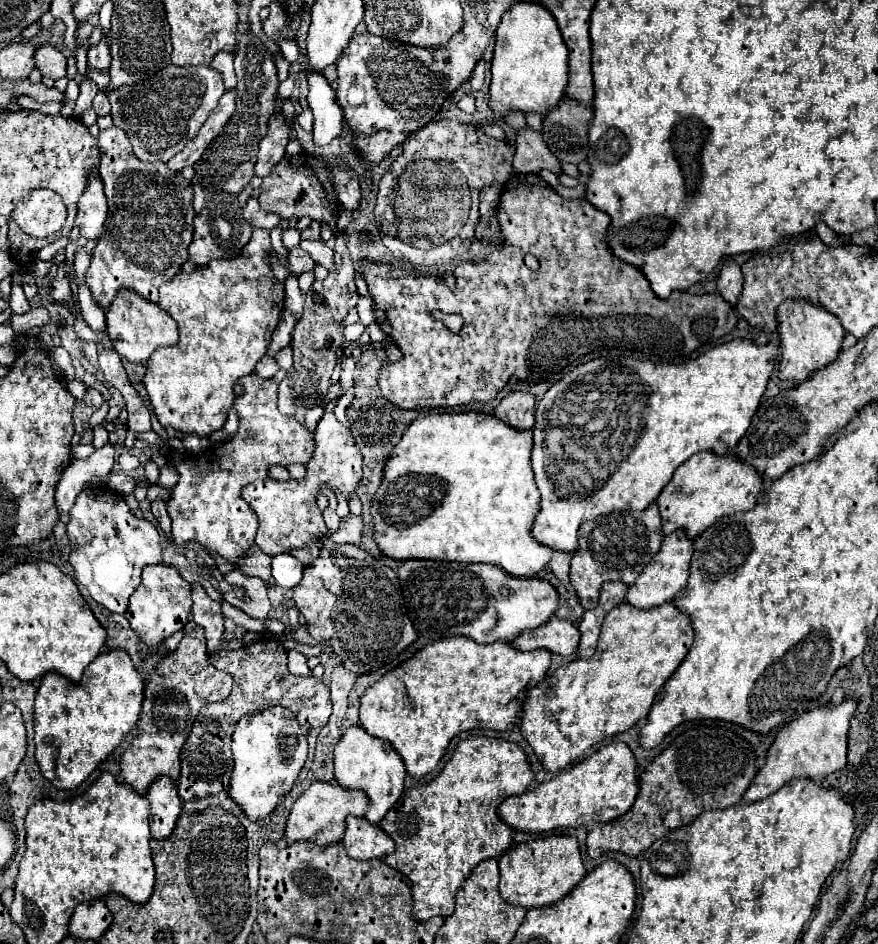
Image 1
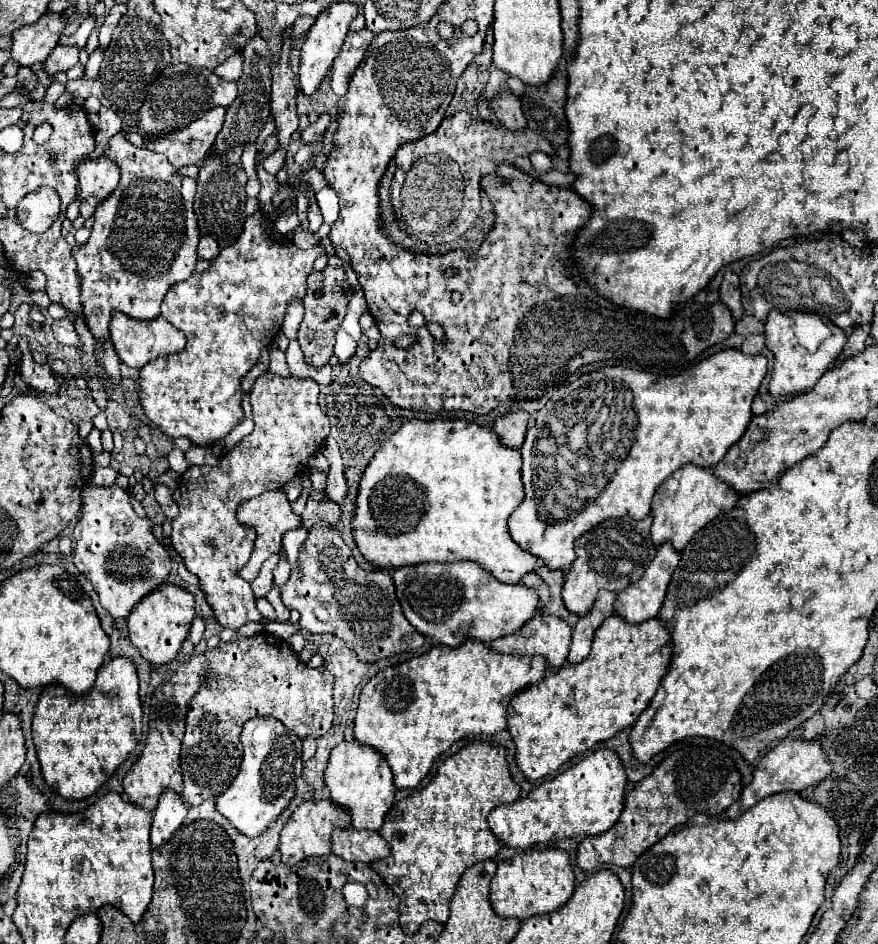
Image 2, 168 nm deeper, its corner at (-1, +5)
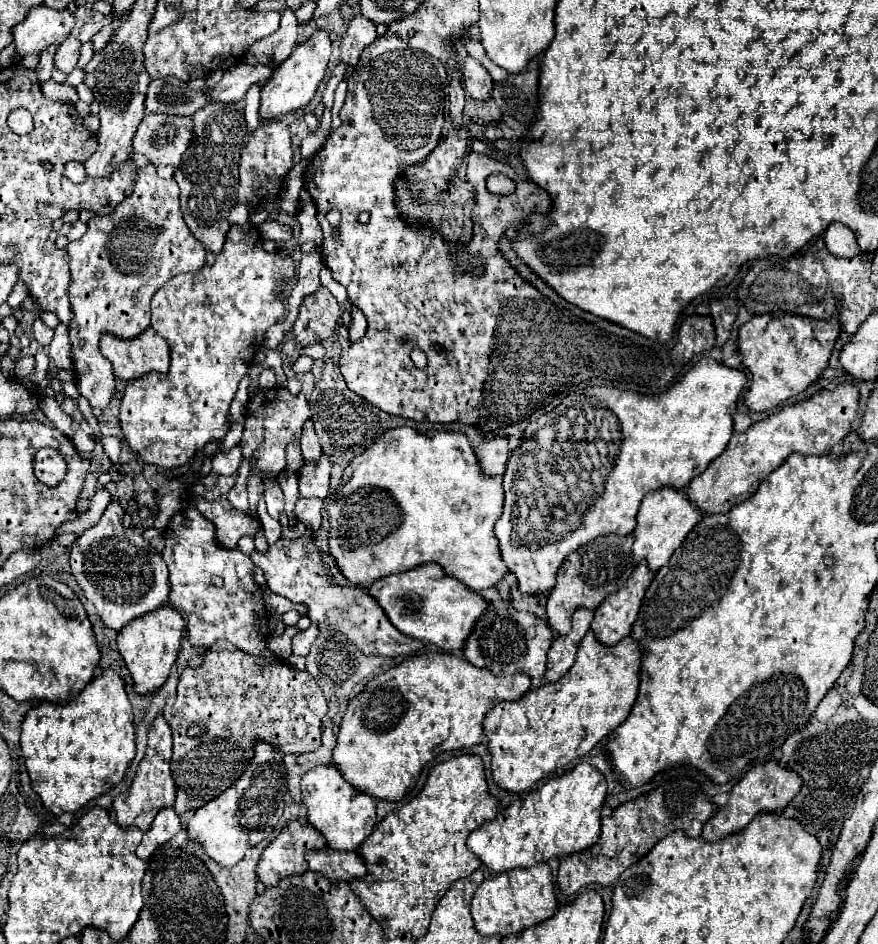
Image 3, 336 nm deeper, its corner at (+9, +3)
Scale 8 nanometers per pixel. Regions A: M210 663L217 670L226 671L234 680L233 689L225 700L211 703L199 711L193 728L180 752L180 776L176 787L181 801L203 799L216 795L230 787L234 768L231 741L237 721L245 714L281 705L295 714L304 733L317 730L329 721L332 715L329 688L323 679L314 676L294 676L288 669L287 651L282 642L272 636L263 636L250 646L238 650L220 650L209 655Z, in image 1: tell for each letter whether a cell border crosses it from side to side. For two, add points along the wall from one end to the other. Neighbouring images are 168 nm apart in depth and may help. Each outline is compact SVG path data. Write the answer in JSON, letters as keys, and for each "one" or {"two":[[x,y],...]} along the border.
{"A":"one"}

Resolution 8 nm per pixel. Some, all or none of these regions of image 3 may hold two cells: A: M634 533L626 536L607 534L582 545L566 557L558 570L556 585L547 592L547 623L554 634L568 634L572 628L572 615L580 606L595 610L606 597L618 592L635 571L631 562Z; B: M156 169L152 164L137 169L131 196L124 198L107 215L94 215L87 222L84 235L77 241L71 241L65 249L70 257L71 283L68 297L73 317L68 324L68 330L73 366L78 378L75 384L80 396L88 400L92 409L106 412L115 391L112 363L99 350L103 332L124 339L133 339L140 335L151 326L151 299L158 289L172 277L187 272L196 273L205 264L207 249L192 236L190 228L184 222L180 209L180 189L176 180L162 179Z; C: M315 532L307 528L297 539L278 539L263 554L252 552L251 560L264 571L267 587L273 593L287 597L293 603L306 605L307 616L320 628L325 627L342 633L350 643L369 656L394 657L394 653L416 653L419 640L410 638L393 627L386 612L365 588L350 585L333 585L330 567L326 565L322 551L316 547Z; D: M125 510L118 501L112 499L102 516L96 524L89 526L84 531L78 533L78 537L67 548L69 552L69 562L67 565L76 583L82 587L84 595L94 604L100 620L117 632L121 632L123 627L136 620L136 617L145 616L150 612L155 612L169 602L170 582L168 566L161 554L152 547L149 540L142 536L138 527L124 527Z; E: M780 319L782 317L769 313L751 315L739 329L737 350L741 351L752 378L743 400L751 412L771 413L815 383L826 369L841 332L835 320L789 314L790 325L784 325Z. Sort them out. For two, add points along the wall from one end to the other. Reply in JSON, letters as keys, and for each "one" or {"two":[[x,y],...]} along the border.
{"A":"one","B":"one","C":"one","D":"one","E":"one"}

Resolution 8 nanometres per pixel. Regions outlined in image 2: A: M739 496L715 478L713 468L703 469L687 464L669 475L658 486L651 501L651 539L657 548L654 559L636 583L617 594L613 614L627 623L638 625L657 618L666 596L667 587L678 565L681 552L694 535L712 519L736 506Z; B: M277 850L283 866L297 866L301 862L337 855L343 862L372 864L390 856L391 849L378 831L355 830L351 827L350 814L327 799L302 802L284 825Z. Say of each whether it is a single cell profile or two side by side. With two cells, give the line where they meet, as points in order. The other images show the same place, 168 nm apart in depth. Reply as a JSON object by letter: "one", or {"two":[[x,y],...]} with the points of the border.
{"A":{"two":[[656,547],[668,541],[680,552]]},"B":{"two":[[350,827],[336,829],[330,835],[329,849],[331,853]]}}

